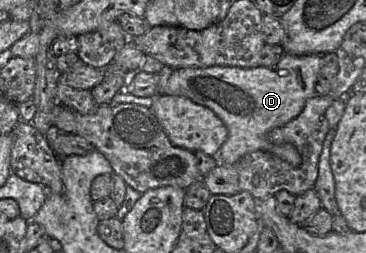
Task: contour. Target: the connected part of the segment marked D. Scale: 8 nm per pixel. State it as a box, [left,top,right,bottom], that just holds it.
[159,54,323,167]

